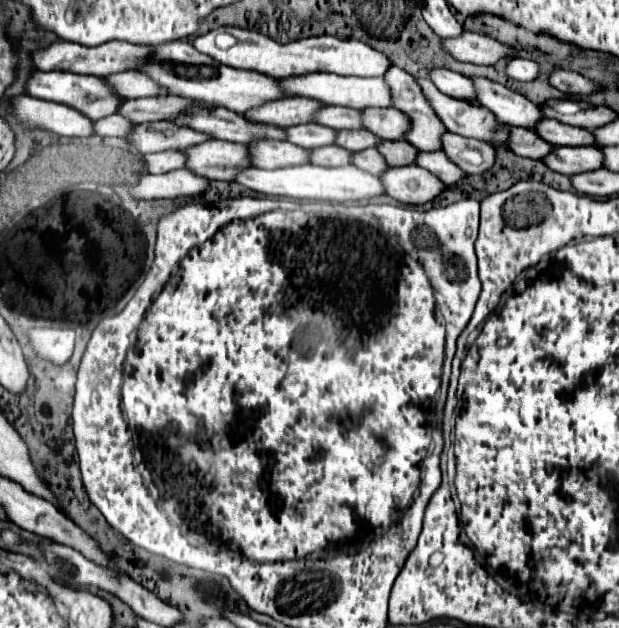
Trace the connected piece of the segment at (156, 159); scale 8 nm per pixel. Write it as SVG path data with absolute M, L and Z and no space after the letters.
M177 151L149 153L143 157L143 163L145 163L145 173L167 173L167 171L173 171L185 165L181 153Z

